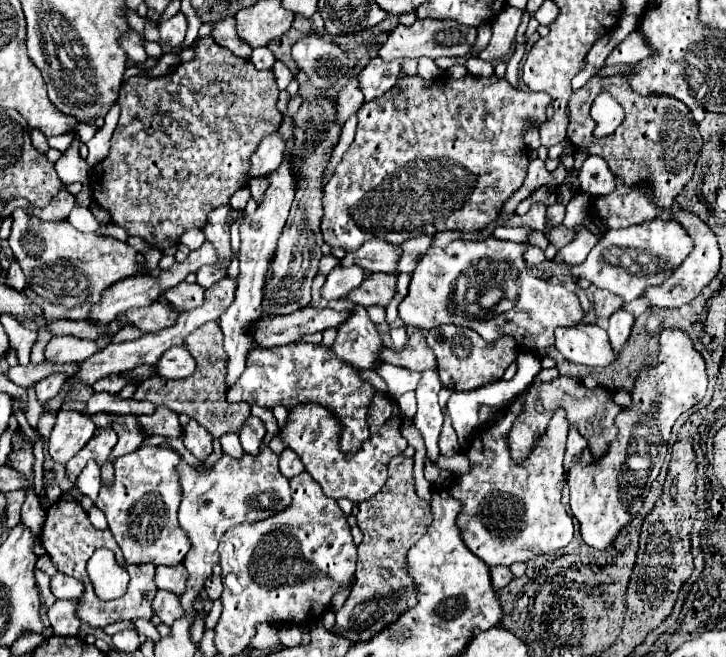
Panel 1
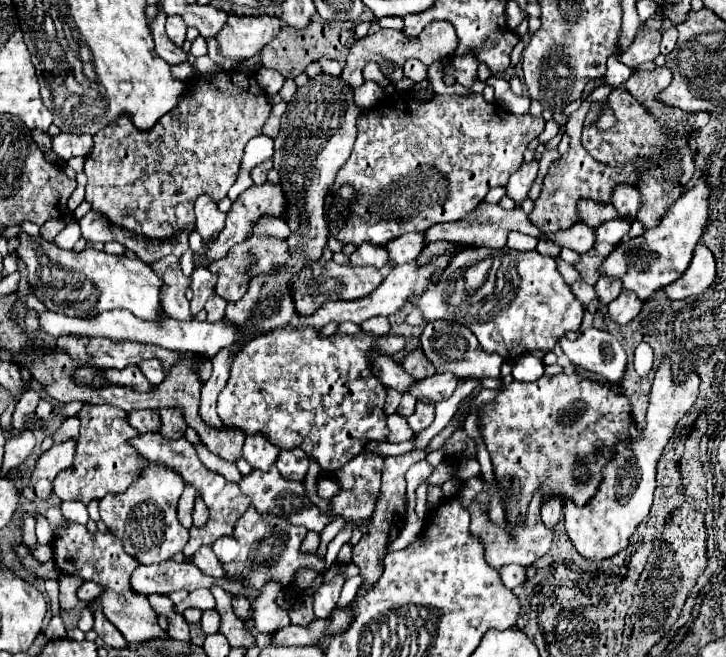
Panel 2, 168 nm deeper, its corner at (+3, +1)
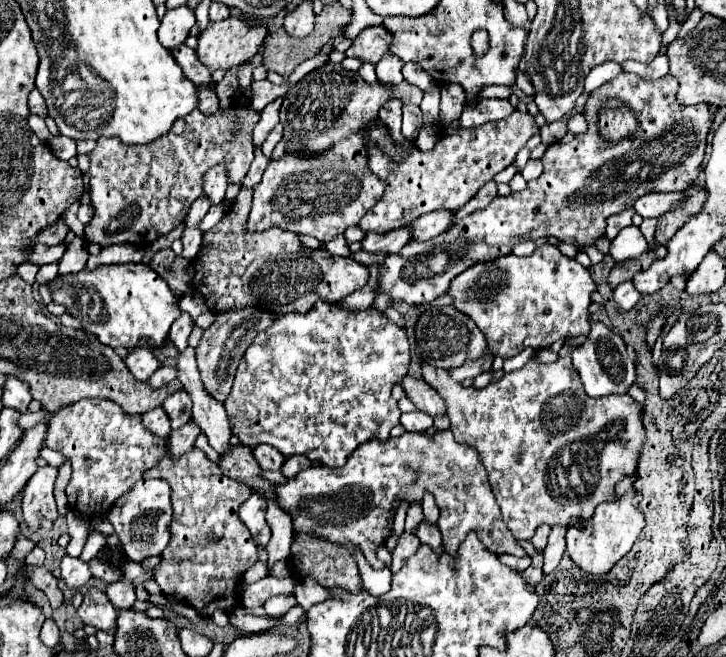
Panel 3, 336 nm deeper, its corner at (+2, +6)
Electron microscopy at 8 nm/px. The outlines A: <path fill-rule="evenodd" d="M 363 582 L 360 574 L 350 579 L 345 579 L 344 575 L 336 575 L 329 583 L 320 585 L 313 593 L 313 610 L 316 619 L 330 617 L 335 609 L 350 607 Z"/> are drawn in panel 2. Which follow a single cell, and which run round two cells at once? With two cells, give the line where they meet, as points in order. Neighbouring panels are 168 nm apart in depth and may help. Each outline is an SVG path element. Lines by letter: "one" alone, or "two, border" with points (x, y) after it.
A: two, border (347, 579), (343, 583), (339, 597), (335, 602), (336, 608)

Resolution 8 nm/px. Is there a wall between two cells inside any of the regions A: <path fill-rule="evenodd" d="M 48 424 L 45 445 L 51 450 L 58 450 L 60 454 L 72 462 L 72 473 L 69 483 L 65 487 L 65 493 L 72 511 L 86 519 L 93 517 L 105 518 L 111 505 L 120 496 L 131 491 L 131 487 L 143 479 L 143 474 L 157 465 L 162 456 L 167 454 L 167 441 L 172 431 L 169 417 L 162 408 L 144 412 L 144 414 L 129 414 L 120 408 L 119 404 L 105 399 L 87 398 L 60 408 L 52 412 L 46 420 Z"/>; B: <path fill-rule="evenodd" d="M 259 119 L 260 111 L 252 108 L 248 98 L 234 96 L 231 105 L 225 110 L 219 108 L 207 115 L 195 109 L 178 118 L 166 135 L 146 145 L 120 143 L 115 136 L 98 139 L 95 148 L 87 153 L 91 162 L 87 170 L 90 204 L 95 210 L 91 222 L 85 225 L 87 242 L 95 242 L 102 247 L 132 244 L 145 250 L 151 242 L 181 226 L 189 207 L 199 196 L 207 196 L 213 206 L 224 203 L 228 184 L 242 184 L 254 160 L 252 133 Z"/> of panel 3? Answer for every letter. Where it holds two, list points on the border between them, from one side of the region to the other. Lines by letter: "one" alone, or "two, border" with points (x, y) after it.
A: two, border (140, 415), (141, 423), (166, 442)
B: two, border (228, 183), (224, 167), (221, 164), (215, 164), (202, 178), (202, 194)

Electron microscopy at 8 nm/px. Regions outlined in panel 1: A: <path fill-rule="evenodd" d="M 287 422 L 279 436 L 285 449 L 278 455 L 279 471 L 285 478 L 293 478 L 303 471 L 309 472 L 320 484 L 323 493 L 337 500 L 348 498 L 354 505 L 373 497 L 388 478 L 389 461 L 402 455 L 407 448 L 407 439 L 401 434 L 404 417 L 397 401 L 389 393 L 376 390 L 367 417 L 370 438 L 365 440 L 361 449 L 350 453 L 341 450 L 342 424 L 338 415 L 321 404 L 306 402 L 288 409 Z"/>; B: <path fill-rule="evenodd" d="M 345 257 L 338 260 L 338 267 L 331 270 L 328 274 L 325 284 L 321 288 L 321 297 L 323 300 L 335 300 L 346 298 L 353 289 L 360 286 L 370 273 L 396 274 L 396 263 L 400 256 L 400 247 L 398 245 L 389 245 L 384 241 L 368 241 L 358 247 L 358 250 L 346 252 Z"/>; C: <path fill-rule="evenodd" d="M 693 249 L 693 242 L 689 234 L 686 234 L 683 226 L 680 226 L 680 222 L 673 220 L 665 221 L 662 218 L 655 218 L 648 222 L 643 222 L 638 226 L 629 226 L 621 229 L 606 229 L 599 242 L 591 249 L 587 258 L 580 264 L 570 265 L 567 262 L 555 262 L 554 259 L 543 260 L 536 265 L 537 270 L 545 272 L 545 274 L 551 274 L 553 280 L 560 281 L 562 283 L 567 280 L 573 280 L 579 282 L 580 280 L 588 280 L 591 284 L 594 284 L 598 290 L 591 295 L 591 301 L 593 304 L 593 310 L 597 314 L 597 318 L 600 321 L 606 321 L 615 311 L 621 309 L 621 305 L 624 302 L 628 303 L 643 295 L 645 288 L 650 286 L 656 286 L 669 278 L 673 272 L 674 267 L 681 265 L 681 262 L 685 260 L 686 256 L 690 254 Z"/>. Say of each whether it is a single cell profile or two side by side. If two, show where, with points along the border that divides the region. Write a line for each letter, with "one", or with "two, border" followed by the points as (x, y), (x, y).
A: two, border (286, 447), (292, 449), (300, 457), (305, 470)
B: two, border (338, 267), (358, 265), (367, 273)
C: two, border (598, 289), (611, 291), (619, 296), (623, 303)

